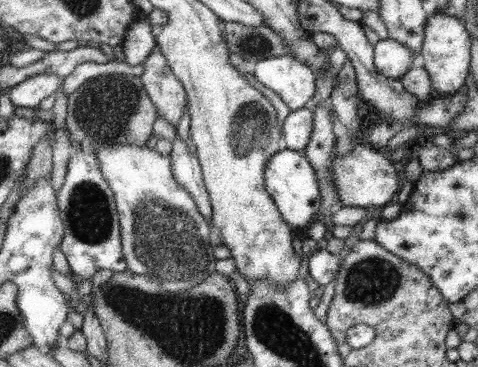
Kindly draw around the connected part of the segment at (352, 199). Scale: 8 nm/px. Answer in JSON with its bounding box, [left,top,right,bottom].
[330,144,398,207]

